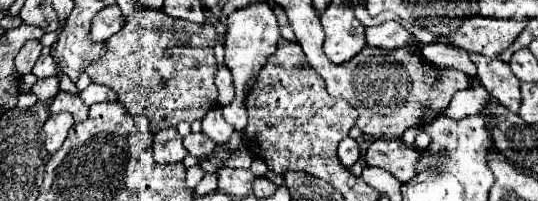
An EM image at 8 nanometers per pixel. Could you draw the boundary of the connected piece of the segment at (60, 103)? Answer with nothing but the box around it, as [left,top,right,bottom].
[50,91,88,123]

